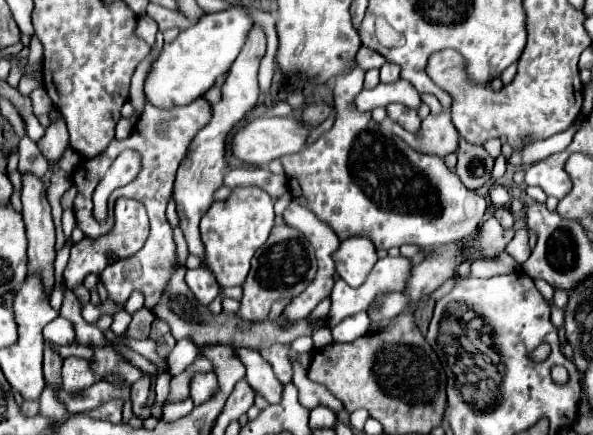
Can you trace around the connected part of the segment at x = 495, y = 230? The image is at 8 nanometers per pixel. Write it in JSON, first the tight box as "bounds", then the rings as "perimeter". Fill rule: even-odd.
{"bounds":[480,217,526,259],"perimeter":[[[490,217],[482,223],[480,227],[480,255],[482,259],[496,259],[500,251],[504,251],[504,247],[512,241],[514,231],[518,229],[526,229],[526,219],[516,217],[516,225],[514,229],[504,229],[496,217]]]}

